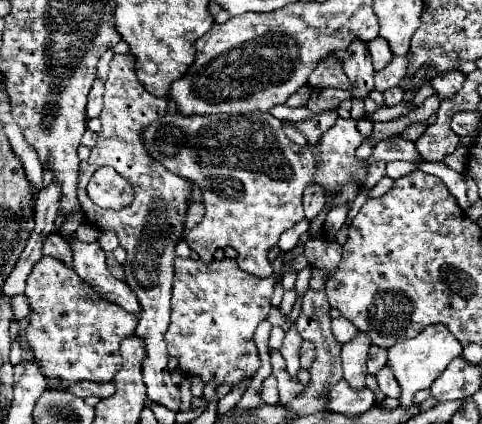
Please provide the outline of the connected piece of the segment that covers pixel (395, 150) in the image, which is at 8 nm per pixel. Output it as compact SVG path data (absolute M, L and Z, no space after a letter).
M399 134L387 138L387 140L381 140L377 142L371 158L367 158L367 164L371 164L373 160L381 160L381 162L391 162L391 160L407 160L407 162L413 162L413 160L421 160L419 152L415 150L415 144L401 138Z

